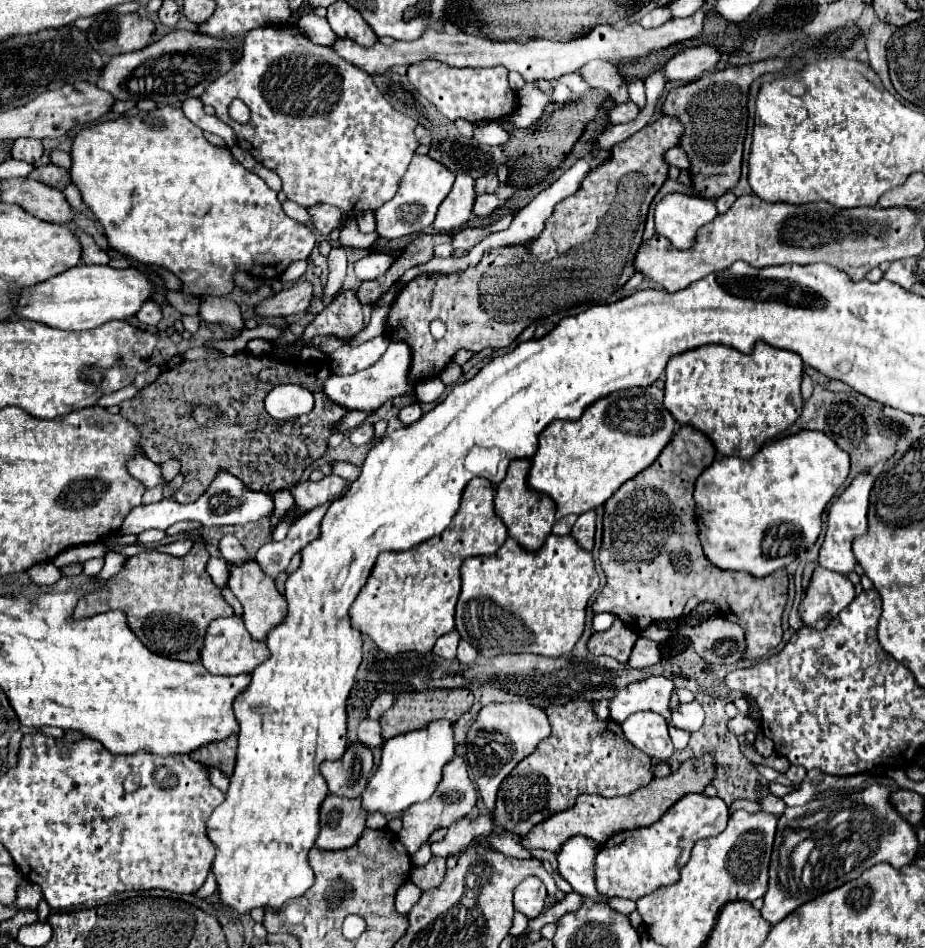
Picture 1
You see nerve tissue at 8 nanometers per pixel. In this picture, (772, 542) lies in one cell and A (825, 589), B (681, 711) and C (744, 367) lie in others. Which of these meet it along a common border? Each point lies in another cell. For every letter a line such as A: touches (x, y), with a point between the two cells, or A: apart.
A: apart
B: apart
C: touches (750, 456)

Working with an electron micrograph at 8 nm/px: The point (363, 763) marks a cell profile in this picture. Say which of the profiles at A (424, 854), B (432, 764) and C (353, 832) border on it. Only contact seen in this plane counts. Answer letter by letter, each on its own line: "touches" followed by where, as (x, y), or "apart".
A: apart
B: touches (368, 779)
C: touches (344, 796)

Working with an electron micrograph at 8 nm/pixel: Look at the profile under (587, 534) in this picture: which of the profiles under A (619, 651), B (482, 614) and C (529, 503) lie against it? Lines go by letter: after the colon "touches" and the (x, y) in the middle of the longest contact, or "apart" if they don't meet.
A: apart
B: touches (578, 543)
C: apart

